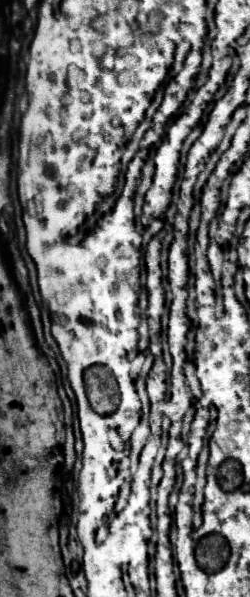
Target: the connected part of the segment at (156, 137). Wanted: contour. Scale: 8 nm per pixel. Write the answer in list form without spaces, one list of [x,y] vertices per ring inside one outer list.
[[[158,123],[151,127],[143,137],[143,146],[151,147],[161,140],[162,133],[164,132],[162,125]]]

